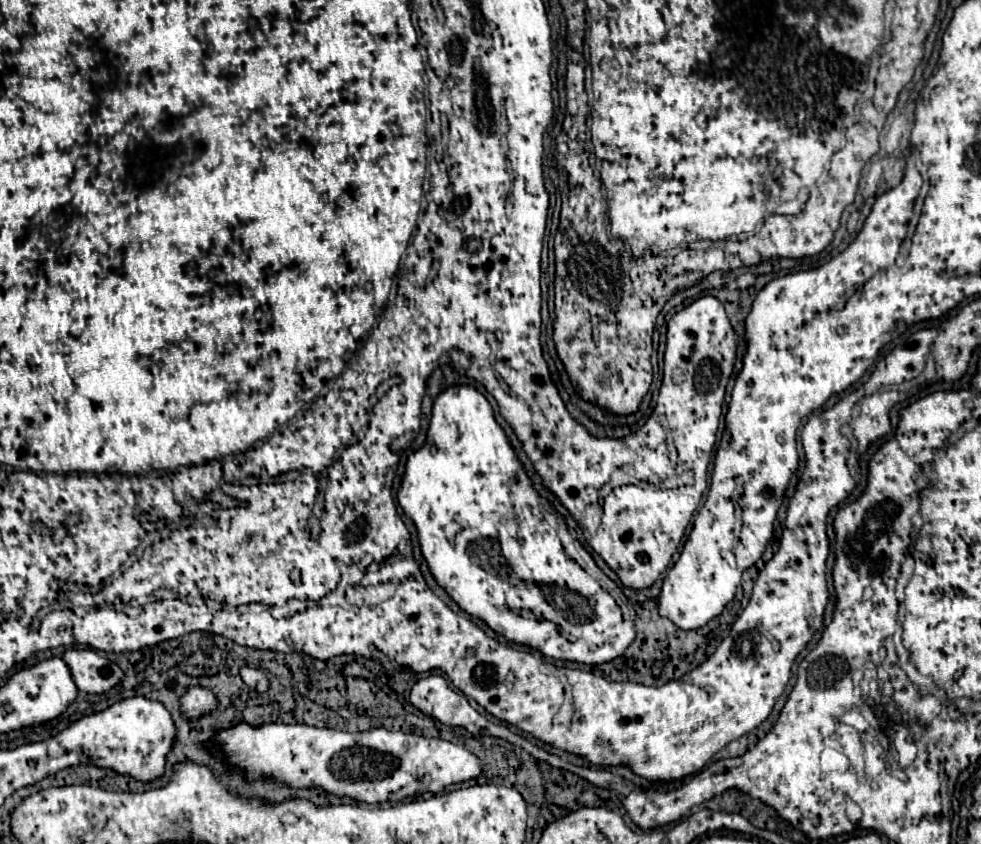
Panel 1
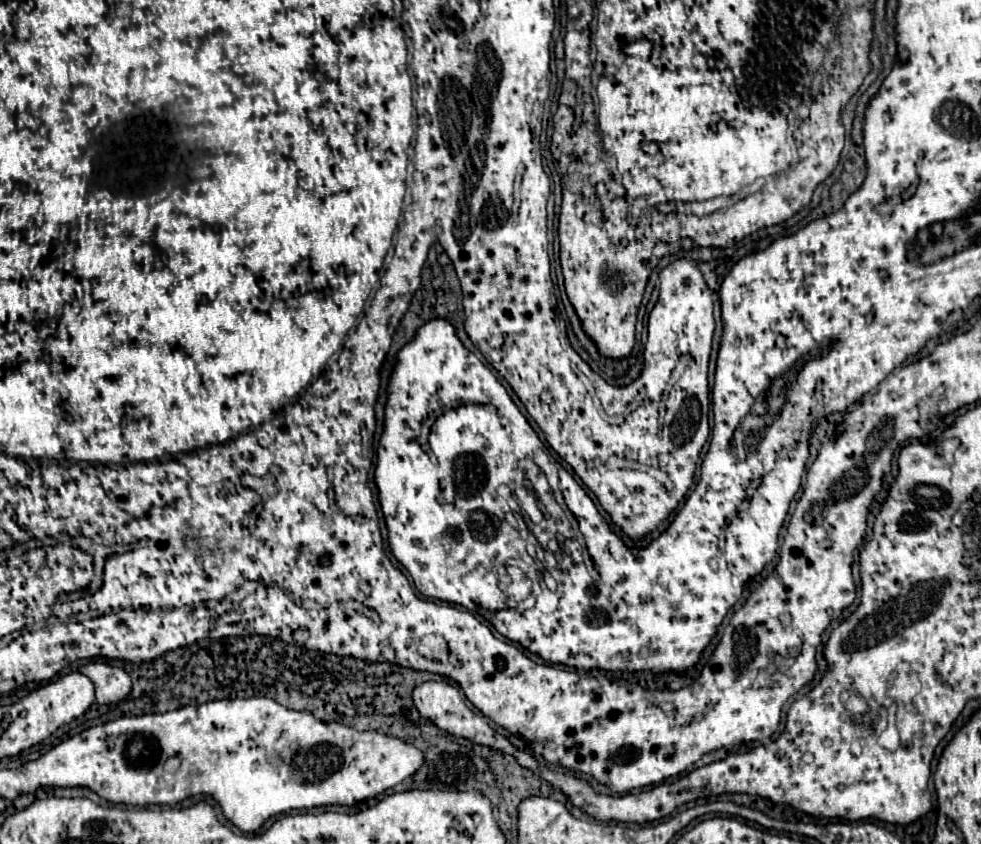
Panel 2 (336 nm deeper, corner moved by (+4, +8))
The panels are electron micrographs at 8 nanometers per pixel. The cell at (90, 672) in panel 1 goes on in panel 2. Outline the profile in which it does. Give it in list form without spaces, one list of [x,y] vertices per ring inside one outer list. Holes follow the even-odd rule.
[[[89,662],[79,666],[95,686],[95,696],[99,704],[113,704],[121,702],[131,692],[131,678],[123,668],[117,668],[107,662]]]

